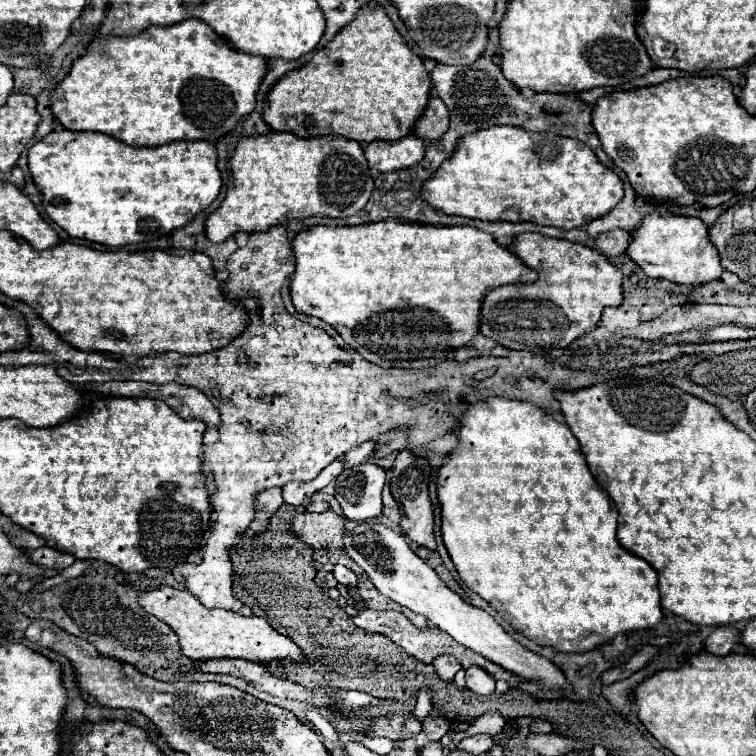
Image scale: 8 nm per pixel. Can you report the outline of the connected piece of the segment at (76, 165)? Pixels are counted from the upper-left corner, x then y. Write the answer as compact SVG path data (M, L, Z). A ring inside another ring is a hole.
M53 131L29 149L29 171L43 195L43 207L51 221L71 237L89 239L107 247L123 247L159 239L191 223L221 191L217 149L209 141L177 141L159 147L129 147L109 135L93 131Z

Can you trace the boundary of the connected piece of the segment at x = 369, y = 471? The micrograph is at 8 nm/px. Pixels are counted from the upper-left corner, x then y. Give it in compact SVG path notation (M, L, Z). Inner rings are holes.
M361 463L345 469L335 479L335 499L349 521L363 523L375 519L383 511L381 489L385 483L385 469L375 463Z

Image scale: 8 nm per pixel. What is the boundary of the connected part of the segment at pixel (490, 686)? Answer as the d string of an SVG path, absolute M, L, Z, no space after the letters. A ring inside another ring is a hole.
M471 665L465 671L465 681L467 681L467 687L479 695L491 695L495 691L495 679L487 675L485 669L479 669L477 665Z

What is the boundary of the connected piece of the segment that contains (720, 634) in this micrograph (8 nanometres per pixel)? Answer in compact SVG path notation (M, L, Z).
M735 625L731 627L717 627L705 641L705 651L711 653L711 655L717 655L717 657L723 657L723 655L729 655L733 645L737 643L737 637L739 637L739 629Z

